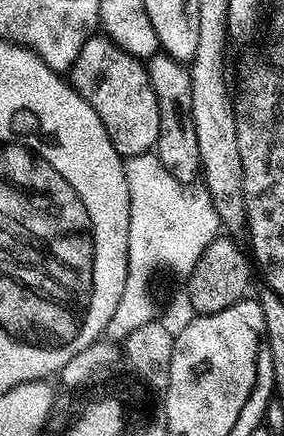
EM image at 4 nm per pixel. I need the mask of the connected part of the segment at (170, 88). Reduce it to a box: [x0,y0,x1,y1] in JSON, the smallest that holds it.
[146,54,200,185]

